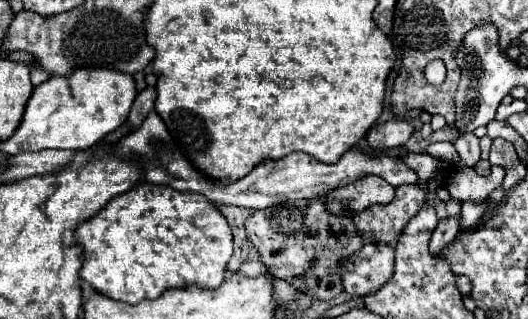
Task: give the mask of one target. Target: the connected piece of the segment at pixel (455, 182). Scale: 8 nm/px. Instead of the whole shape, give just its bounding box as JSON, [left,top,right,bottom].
[448,164,504,200]

